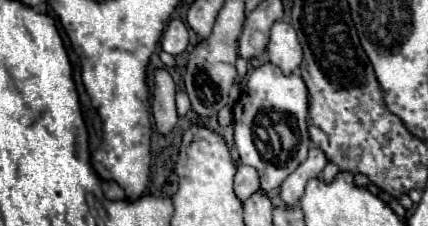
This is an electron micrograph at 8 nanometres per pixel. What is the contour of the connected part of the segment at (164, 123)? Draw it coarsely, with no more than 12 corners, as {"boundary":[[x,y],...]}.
{"boundary":[[156,72],[152,114],[158,134],[166,136],[178,122],[174,82]]}

